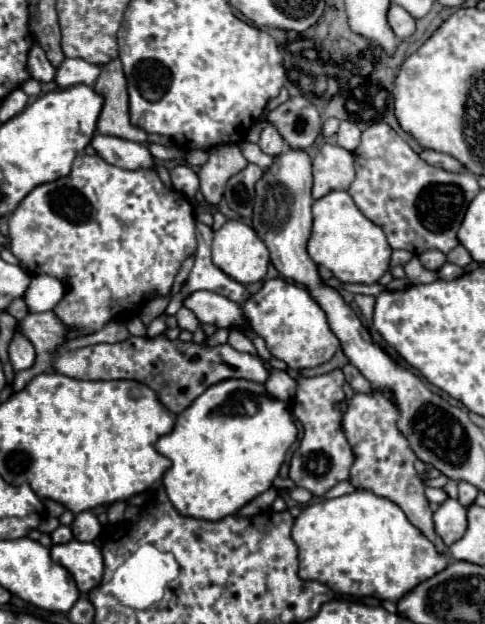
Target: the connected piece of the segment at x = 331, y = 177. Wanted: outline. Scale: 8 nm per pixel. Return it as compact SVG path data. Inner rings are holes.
M323 144L313 158L313 198L333 190L349 190L355 180L353 154L335 144Z

